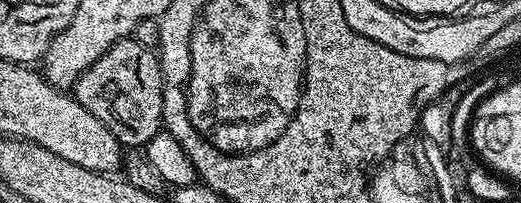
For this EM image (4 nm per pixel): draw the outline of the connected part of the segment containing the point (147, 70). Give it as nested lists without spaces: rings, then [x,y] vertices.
[[[136,39],[117,40],[104,55],[96,58],[74,83],[72,95],[88,114],[100,118],[127,149],[141,149],[163,127],[162,65],[157,55]]]

